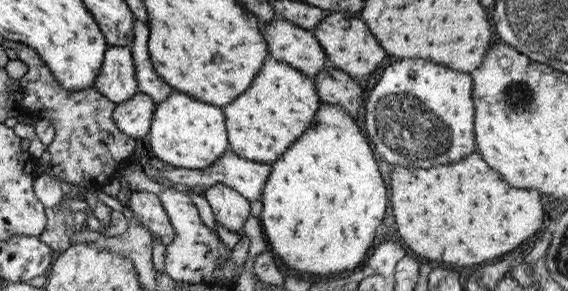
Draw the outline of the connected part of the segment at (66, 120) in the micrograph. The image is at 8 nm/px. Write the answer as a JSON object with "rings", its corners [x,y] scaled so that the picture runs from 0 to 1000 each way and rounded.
{"rings":[[[48,155],[33,158],[28,199],[48,227],[48,244],[32,271],[39,302],[37,364],[42,385],[79,405],[95,440],[95,471],[79,505],[88,529],[85,588],[100,615],[121,632],[136,632],[146,646],[167,653],[181,643],[187,625],[199,612],[201,595],[224,560],[225,543],[234,529],[234,509],[238,509],[236,478],[220,467],[199,419],[195,381],[201,351],[169,313],[165,299],[153,299],[137,313],[111,302],[95,271],[86,230],[69,199],[69,189]]]}

